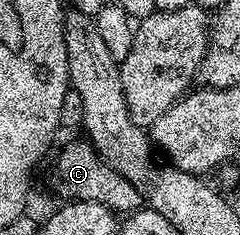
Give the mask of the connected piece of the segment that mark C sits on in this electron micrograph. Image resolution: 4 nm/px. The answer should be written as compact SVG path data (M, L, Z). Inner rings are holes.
M81 139L64 145L54 160L54 188L63 196L61 199L66 202L76 200L96 202L103 204L115 214L133 214L139 211L144 201L136 186L132 186L128 178L124 178L112 166L108 166L108 162L94 151L89 139Z

